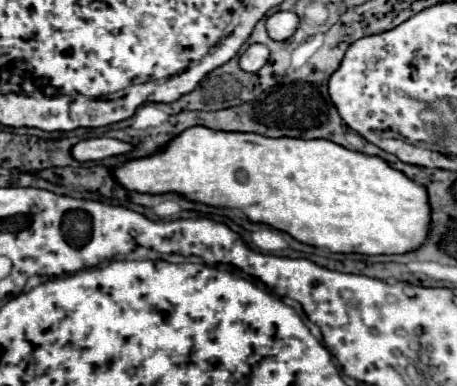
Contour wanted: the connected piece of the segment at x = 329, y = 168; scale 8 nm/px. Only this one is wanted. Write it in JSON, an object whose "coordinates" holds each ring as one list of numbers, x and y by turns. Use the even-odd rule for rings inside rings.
{"coordinates":[[190,127,186,129,182,135,174,137,168,147,156,155,150,157,142,157,142,159,134,159,128,161,124,167,114,169,114,177,130,191,140,191,140,193,168,193,168,191,176,191,182,197,186,197,188,201,198,201,198,203,206,203,212,207,230,207,230,209,240,209,250,221,254,223,266,223,278,231,290,233,294,239,314,245,314,247,326,247,334,253,360,253,360,255,394,255,394,253,408,253,408,251,416,251,416,247,420,247,420,243,424,243,424,239,428,237,428,189,412,179,408,179,402,171,396,171,394,167,390,167,384,159,380,157,372,157,360,151,350,151,346,147,340,147,338,143,332,143,328,139,290,139,290,137,280,137,280,139,270,139,270,137,262,137,256,133,226,133,226,131,214,131,208,127],[244,169,248,175,246,183,240,183,236,179,236,171]]}

